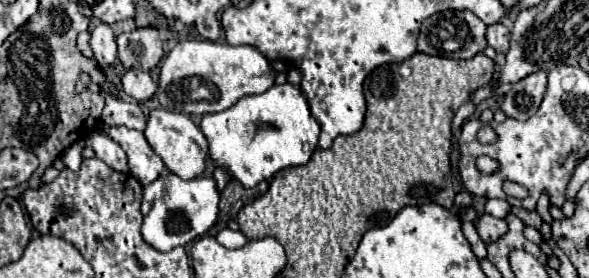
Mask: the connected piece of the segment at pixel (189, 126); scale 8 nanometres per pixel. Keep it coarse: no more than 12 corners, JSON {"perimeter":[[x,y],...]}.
{"perimeter":[[150,111],[144,137],[182,179],[204,173],[208,141],[184,113]]}

